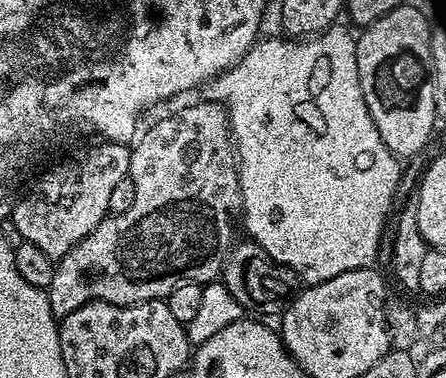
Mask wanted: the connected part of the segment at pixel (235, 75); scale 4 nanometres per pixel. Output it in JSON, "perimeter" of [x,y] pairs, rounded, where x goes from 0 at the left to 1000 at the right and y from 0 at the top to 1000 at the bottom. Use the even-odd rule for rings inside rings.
{"perimeter":[[[760,74],[722,82],[720,90],[652,106],[641,95],[596,101],[572,108],[534,164],[509,180],[500,196],[460,220],[460,257],[489,270],[507,291],[518,368],[529,378],[529,431],[534,439],[534,487],[543,511],[540,563],[552,563],[552,608],[565,638],[610,688],[643,704],[657,725],[686,751],[711,751],[726,741],[744,741],[744,730],[762,730],[762,720],[816,714],[841,701],[839,680],[848,672],[848,638],[857,630],[857,595],[865,587],[865,563],[883,534],[883,511],[892,503],[892,479],[901,471],[895,421],[852,370],[852,349],[843,349],[843,328],[825,296],[825,275],[816,275],[816,254],[803,230],[798,190],[796,103],[783,101]]]}

